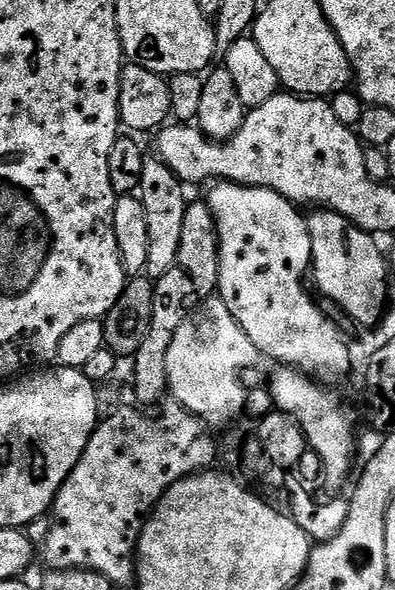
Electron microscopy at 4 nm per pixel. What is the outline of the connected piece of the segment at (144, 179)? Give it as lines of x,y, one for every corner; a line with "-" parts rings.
156,155
146,156
143,163
139,198
146,212
147,221
147,263
144,272
156,279
169,271
179,253
179,243
183,236
183,219
190,202
185,199
186,186

